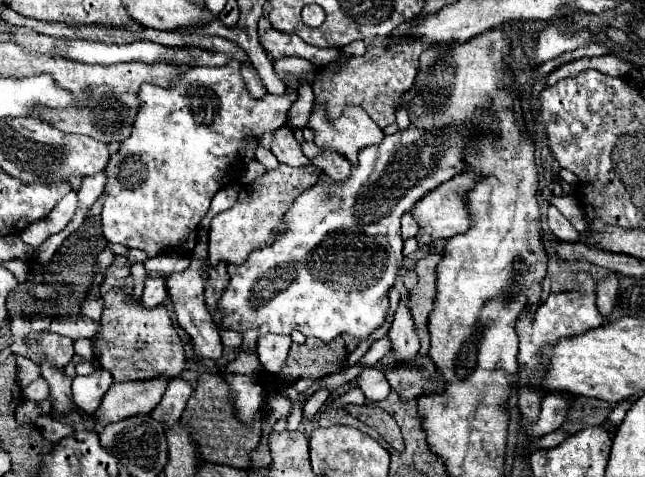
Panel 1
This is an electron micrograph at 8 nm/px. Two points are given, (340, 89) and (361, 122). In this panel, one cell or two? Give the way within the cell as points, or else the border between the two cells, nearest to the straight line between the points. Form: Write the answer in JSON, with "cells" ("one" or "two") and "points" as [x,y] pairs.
{"cells":"two","points":[[314,106],[323,107],[324,112],[327,112],[327,117],[332,120],[337,120],[347,107],[363,107],[369,114],[369,117],[383,130]]}

